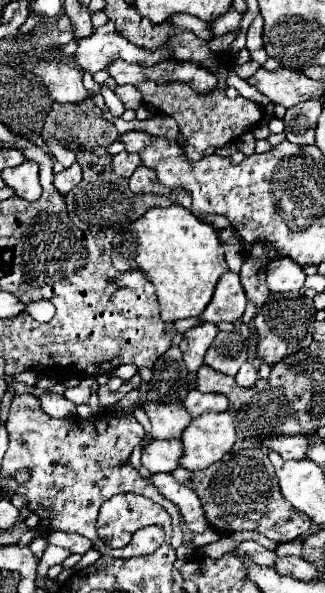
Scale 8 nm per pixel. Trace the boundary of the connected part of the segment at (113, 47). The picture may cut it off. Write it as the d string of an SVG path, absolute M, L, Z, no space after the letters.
M107 22L105 26L97 28L93 36L79 38L77 40L77 52L75 52L75 66L81 72L95 74L103 68L107 68L109 60L129 60L129 62L141 62L141 64L155 64L159 60L171 58L171 52L167 48L161 48L157 52L149 52L143 48L137 48L135 44L129 44L117 30L113 22Z

